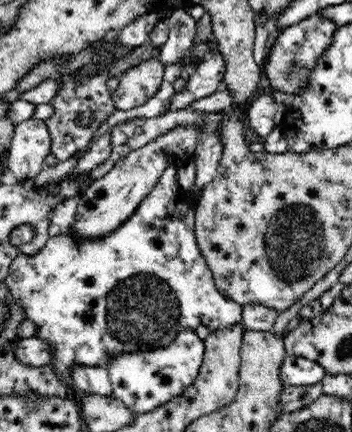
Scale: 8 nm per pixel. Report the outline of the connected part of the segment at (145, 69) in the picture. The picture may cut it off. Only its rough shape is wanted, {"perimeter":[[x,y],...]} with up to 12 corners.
{"perimeter":[[150,59],[123,73],[112,93],[115,109],[149,102],[165,68]]}

